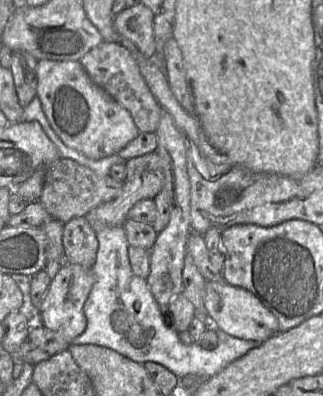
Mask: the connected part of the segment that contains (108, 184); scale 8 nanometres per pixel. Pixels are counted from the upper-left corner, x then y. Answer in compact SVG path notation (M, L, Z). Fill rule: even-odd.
M61 156L47 166L39 203L54 220L65 225L71 219L84 217L94 208L116 199L121 192L122 185L123 182L117 182L110 176L100 176L88 167Z

